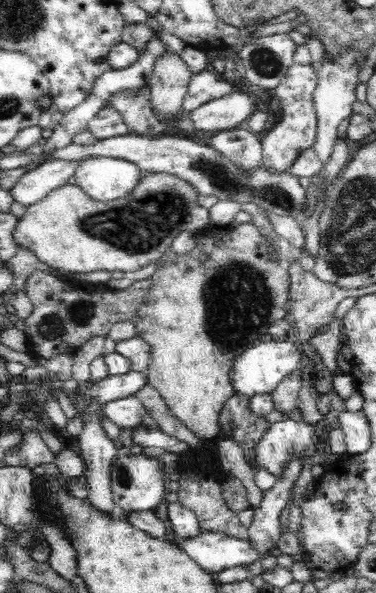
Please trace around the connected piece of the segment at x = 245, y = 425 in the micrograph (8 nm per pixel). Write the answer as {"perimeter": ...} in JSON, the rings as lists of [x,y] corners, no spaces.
{"perimeter":[[[237,392],[224,403],[220,411],[220,437],[226,436],[225,431],[233,427],[231,437],[242,448],[248,464],[258,471],[260,467],[253,457],[255,445],[261,441],[263,435],[271,426],[265,418],[266,415],[254,415],[249,408],[249,398]]]}

